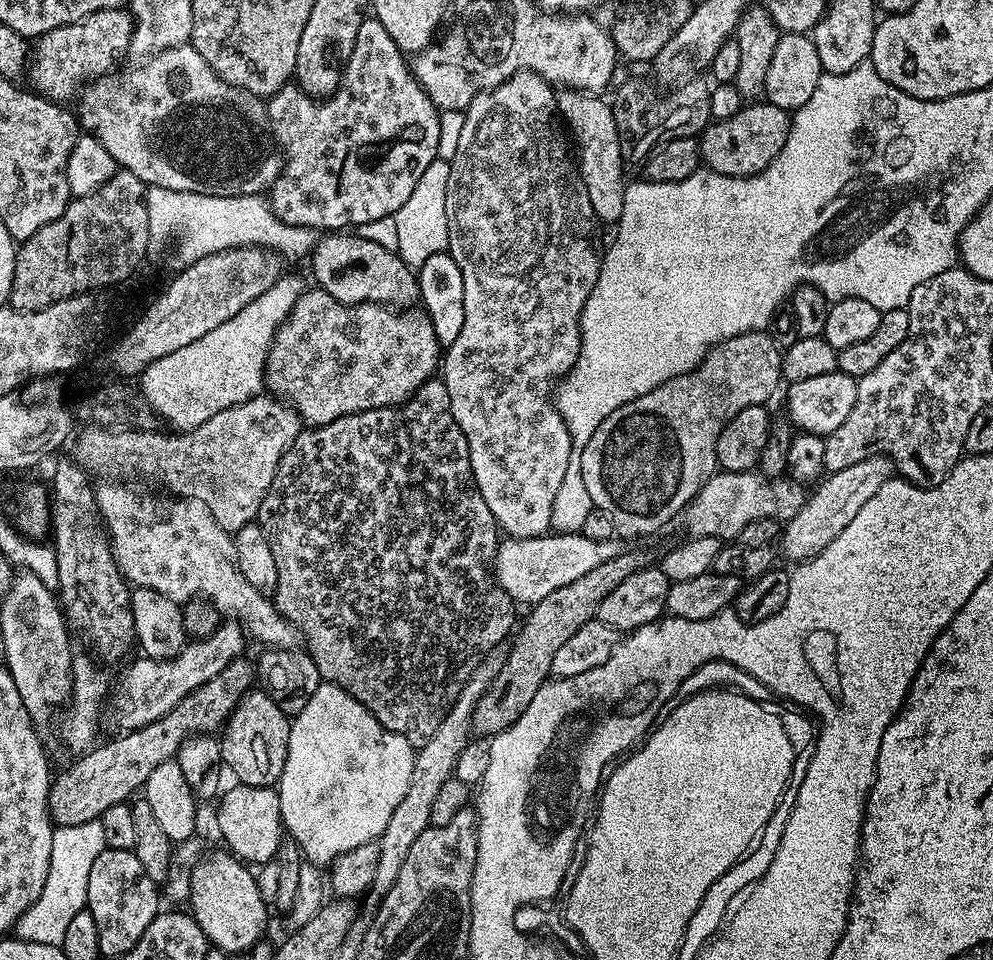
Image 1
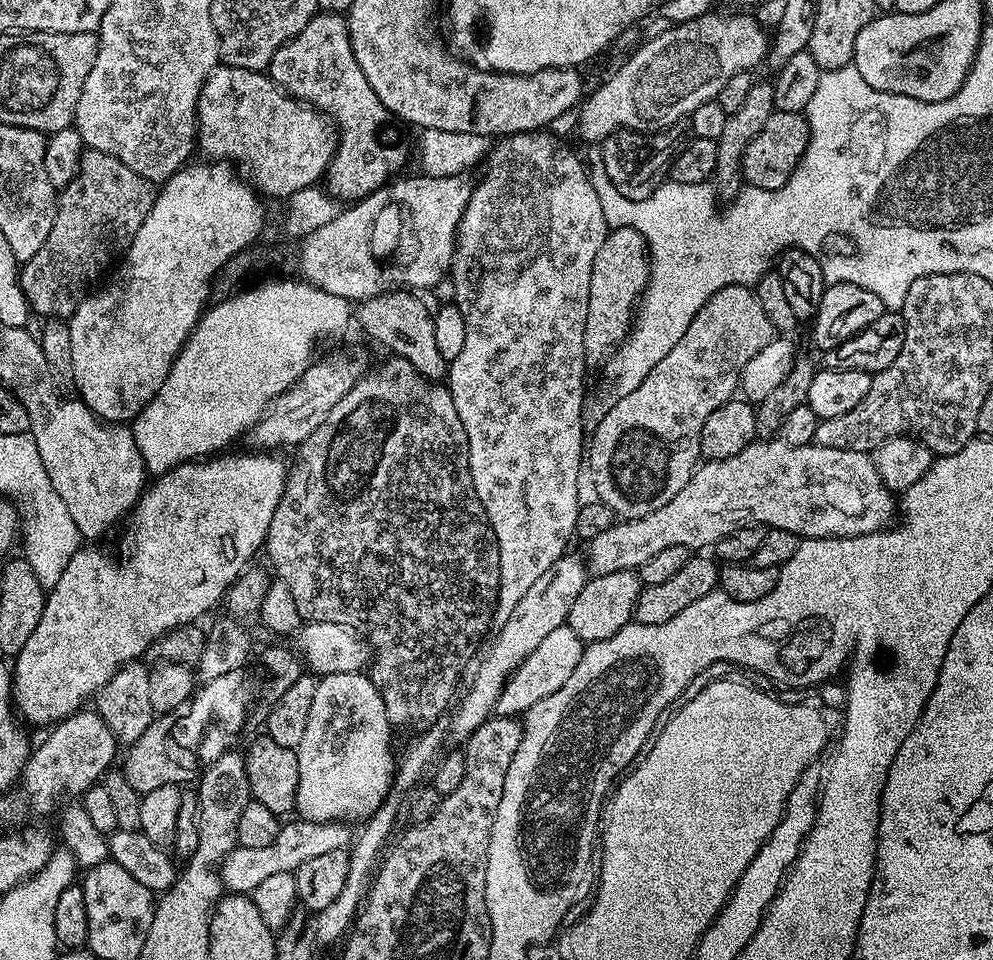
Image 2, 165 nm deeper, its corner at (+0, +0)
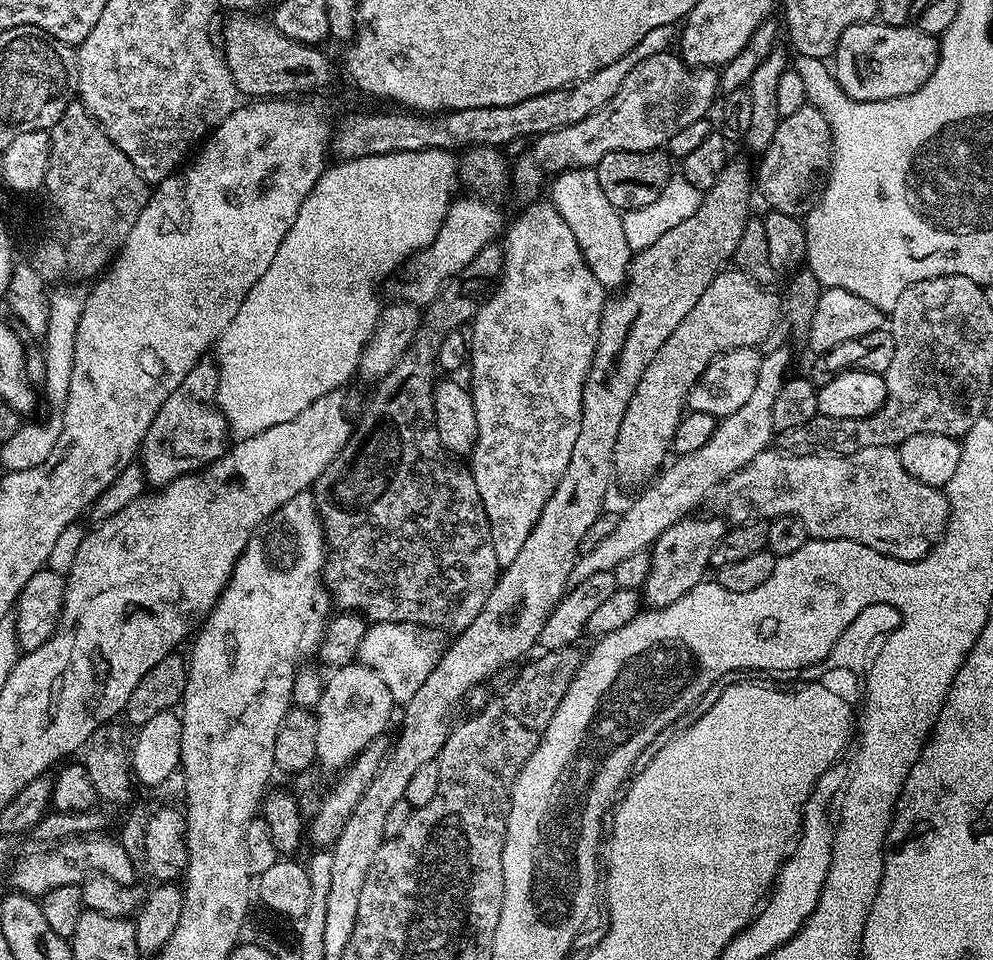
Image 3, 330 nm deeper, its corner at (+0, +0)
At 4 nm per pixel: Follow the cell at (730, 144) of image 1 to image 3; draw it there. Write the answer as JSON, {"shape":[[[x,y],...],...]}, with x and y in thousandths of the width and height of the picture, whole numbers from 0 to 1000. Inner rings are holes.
{"shape":[[[810,107],[800,119],[789,122],[783,135],[779,135],[779,144],[775,144],[775,152],[764,167],[765,172],[762,170],[759,175],[764,207],[766,204],[778,221],[809,226],[818,216],[819,204],[827,199],[838,173],[838,132],[832,127],[828,115]]]}

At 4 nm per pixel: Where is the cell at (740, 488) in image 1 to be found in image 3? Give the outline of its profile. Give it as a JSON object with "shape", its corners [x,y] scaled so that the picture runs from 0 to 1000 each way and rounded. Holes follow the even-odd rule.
{"shape":[[[901,466],[865,467],[860,473],[852,473],[851,475],[798,475],[795,471],[774,469],[760,475],[746,492],[739,493],[734,500],[729,501],[723,509],[724,517],[726,529],[724,532],[734,543],[737,541],[736,545],[738,547],[752,546],[755,542],[772,544],[782,538],[799,538],[808,544],[808,548],[812,548],[815,559],[824,563],[859,563],[868,569],[876,569],[876,573],[884,573],[901,583],[916,584],[927,583],[944,567],[951,556],[951,549],[955,546],[955,534],[957,532],[954,516],[948,509],[933,506],[933,502],[924,502],[924,498],[920,498],[920,494],[914,494],[912,485],[908,485],[905,470]]]}

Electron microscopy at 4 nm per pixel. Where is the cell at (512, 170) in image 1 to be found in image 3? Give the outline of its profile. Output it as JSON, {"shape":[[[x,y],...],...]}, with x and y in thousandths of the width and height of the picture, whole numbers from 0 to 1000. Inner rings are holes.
{"shape":[[[555,210],[534,214],[513,235],[512,243],[508,246],[508,254],[506,253],[506,261],[508,278],[502,289],[504,297],[496,302],[495,309],[488,317],[486,314],[478,322],[473,334],[473,343],[475,342],[475,350],[473,346],[473,384],[475,383],[473,407],[477,419],[477,431],[481,431],[481,452],[473,476],[473,491],[481,506],[481,515],[485,519],[489,540],[493,544],[497,577],[505,590],[511,590],[514,585],[518,585],[518,581],[522,581],[522,573],[526,573],[530,560],[534,560],[534,554],[538,552],[538,548],[546,535],[546,527],[550,527],[550,523],[554,519],[554,515],[558,515],[566,494],[570,494],[570,484],[574,482],[578,460],[582,460],[582,448],[586,440],[586,406],[590,402],[590,394],[596,383],[598,365],[602,360],[602,344],[610,316],[610,301],[604,297],[602,290],[598,290],[594,277],[590,277],[590,269],[578,248],[578,243],[575,242],[574,235],[570,235],[570,231],[566,231],[566,223],[562,223],[562,219]]]}

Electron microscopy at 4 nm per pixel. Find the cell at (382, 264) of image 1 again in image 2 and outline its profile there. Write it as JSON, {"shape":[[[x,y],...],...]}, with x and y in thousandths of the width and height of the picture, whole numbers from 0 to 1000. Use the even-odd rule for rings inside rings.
{"shape":[[[396,302],[379,309],[360,316],[356,321],[358,336],[367,341],[367,346],[375,354],[388,358],[394,370],[403,371],[416,381],[418,391],[428,392],[430,396],[446,397],[451,391],[453,376],[445,373],[437,353],[437,335],[433,321],[422,313],[415,302]]]}

